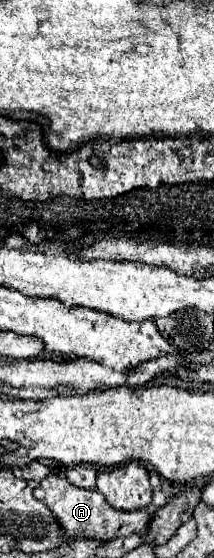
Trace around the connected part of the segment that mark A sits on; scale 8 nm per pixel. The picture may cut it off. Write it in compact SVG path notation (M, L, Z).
M48 475L36 489L34 489L34 497L42 503L48 505L48 509L52 509L52 513L56 513L64 533L68 539L78 539L78 537L98 537L102 541L112 541L114 537L126 537L132 533L144 533L152 515L150 511L144 509L134 509L134 511L122 511L122 509L114 509L112 505L106 503L106 499L102 497L102 493L98 491L88 491L88 489L80 489L74 487L70 481L58 477L58 475Z

